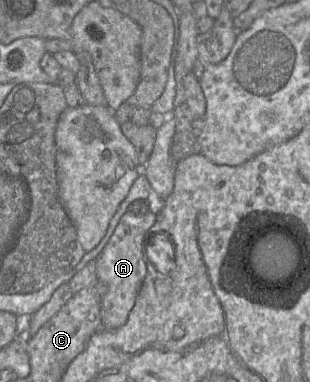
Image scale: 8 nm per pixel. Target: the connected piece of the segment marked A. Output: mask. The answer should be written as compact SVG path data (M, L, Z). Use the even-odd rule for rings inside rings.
M127 211L121 217L109 242L95 260L98 281L105 285L105 293L101 298L101 319L104 330L116 330L128 320L147 274L143 247L150 228L156 221L157 215L152 212L144 216L134 216Z

